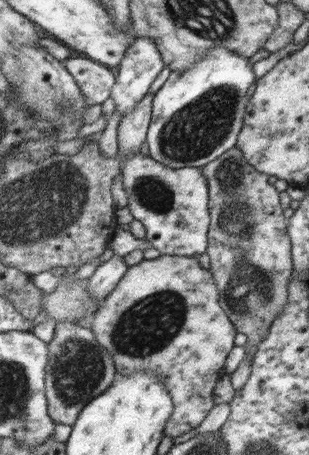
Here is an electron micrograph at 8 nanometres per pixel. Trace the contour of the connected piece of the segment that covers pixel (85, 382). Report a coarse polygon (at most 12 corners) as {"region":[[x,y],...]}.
{"region":[[56,323],[49,414],[72,427],[118,372],[89,325]]}

